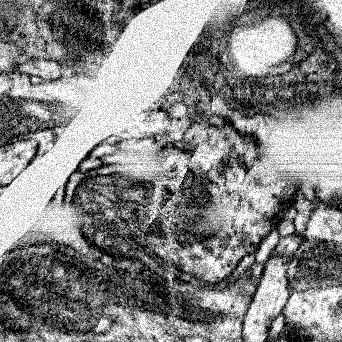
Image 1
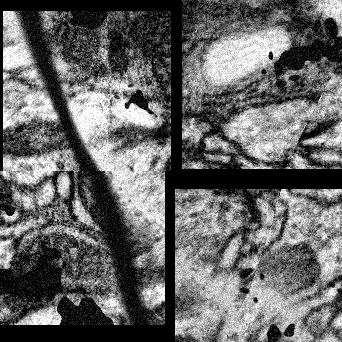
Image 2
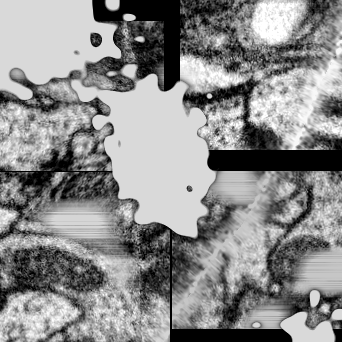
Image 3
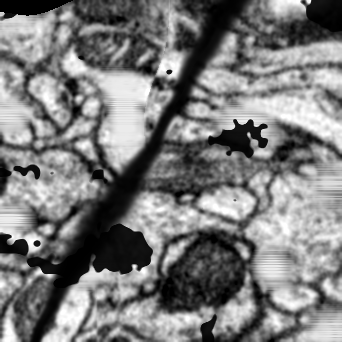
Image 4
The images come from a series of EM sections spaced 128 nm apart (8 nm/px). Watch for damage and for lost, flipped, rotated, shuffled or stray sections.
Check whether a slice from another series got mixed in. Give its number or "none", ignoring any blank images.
none

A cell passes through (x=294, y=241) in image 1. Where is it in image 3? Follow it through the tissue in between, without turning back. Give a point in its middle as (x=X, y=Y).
(x=292, y=211)

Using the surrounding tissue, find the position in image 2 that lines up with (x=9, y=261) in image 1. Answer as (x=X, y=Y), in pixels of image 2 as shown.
(x=30, y=243)

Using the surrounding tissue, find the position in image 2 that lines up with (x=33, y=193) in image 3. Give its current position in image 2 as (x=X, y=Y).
(x=55, y=178)

